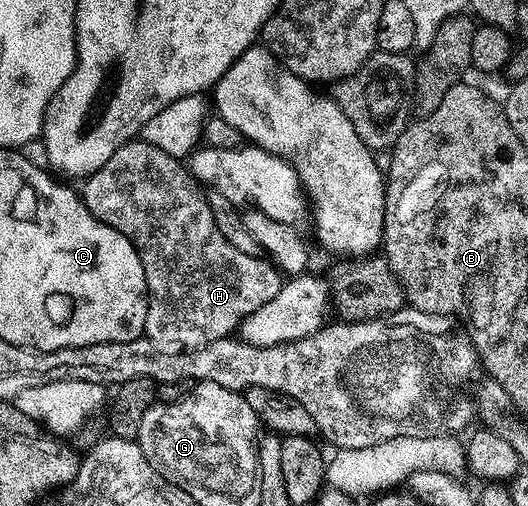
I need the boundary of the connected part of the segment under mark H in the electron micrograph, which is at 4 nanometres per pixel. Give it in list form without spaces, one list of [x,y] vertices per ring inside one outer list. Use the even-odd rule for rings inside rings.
[[[140,138],[128,140],[126,144],[119,146],[119,150],[115,150],[115,154],[111,154],[111,158],[107,158],[107,166],[103,166],[95,175],[88,177],[84,184],[83,199],[87,210],[91,210],[91,214],[95,218],[99,218],[99,222],[119,230],[119,234],[123,234],[123,238],[127,238],[127,242],[131,242],[131,246],[135,246],[135,250],[139,254],[139,262],[143,262],[145,290],[149,302],[145,336],[150,340],[154,340],[155,343],[188,350],[207,346],[207,342],[215,342],[216,340],[232,337],[238,331],[242,321],[248,318],[255,310],[259,310],[259,306],[263,306],[266,302],[271,302],[271,298],[275,298],[275,294],[279,294],[283,283],[282,273],[268,259],[243,254],[242,251],[235,250],[234,246],[227,242],[226,238],[223,238],[223,234],[219,232],[219,227],[213,217],[206,189],[198,184],[193,173],[178,157],[165,154],[163,150],[159,150],[159,146],[151,146],[147,141]]]

